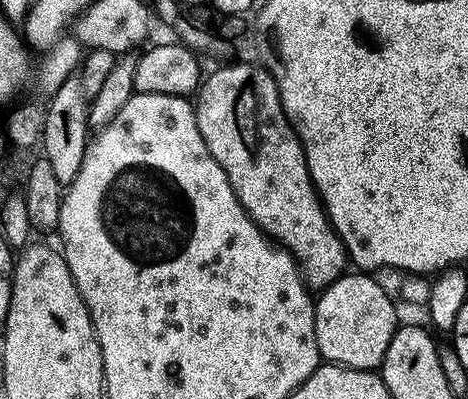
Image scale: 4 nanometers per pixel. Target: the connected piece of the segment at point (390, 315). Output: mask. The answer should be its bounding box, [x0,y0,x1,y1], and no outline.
[314,270,399,370]

